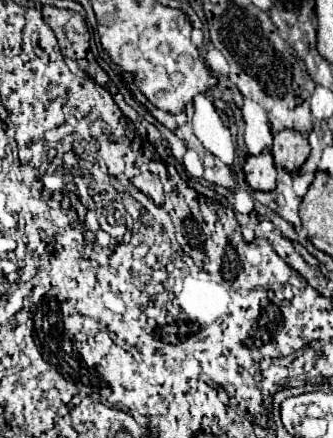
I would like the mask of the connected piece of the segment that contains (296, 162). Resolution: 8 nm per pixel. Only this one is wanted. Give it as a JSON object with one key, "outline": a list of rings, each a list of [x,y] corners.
{"outline":[[[285,129],[275,133],[273,137],[273,159],[277,165],[281,165],[287,171],[297,171],[305,159],[309,157],[311,147],[303,133],[297,133],[293,129]]]}

